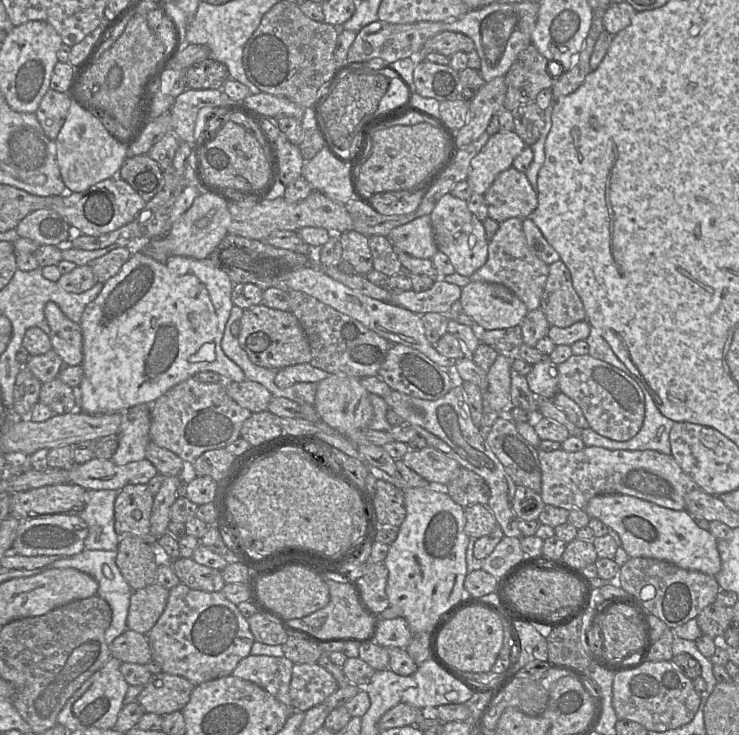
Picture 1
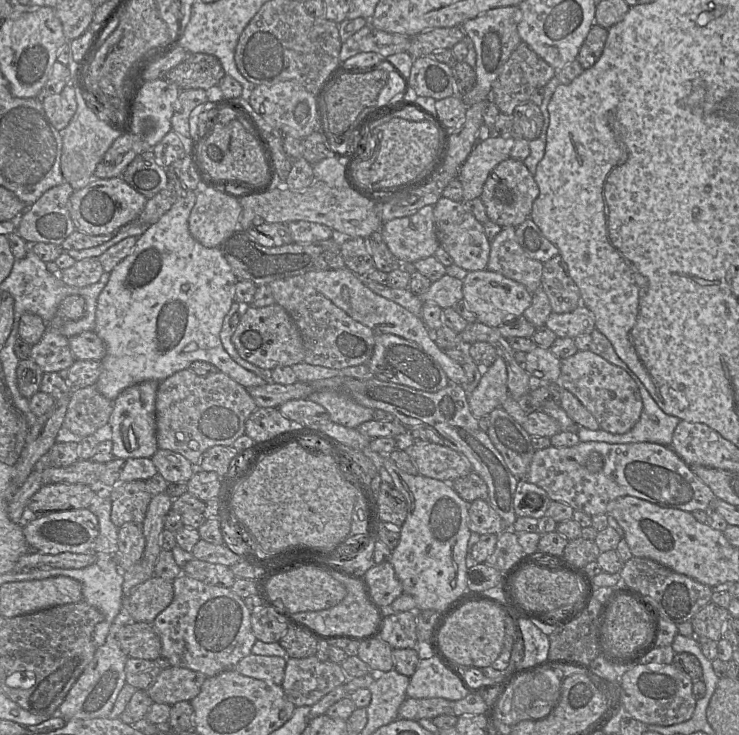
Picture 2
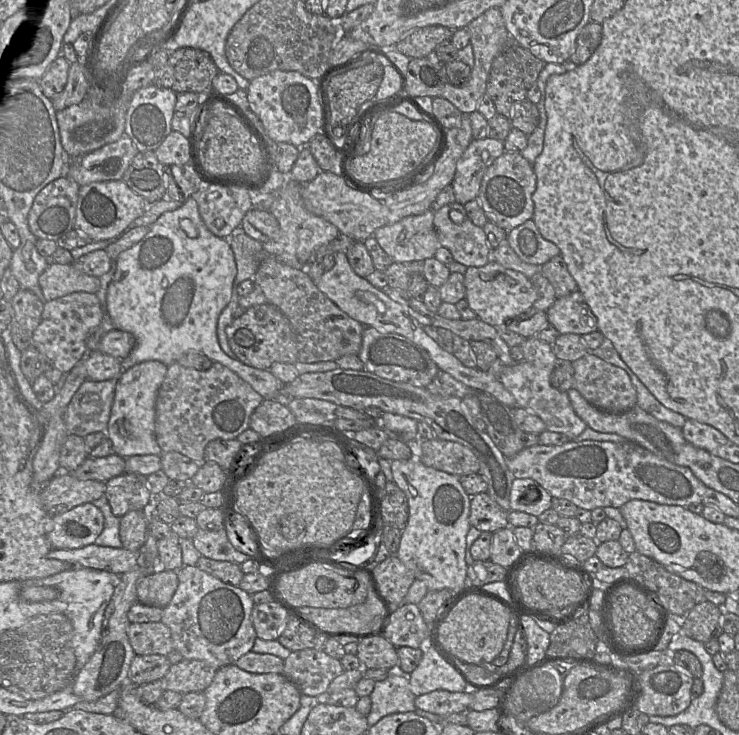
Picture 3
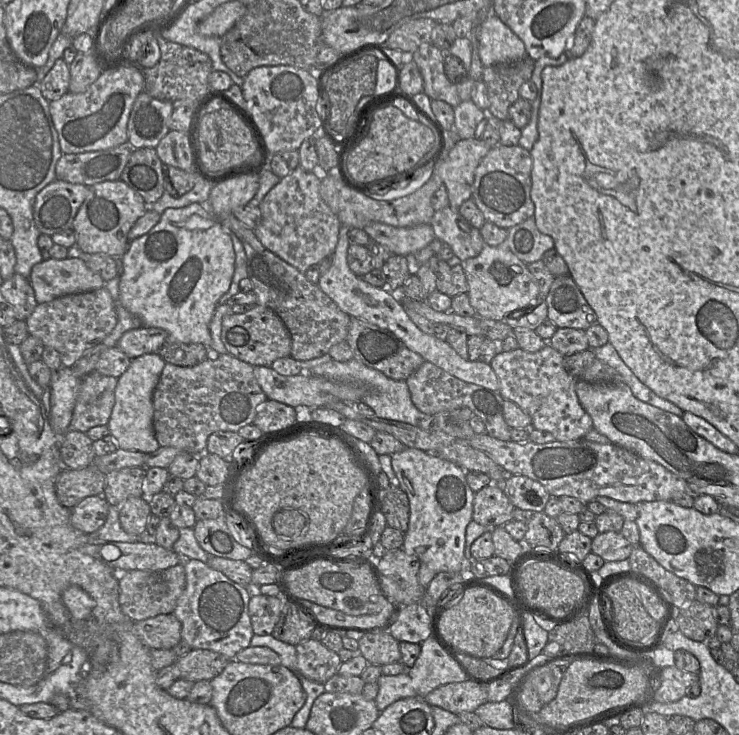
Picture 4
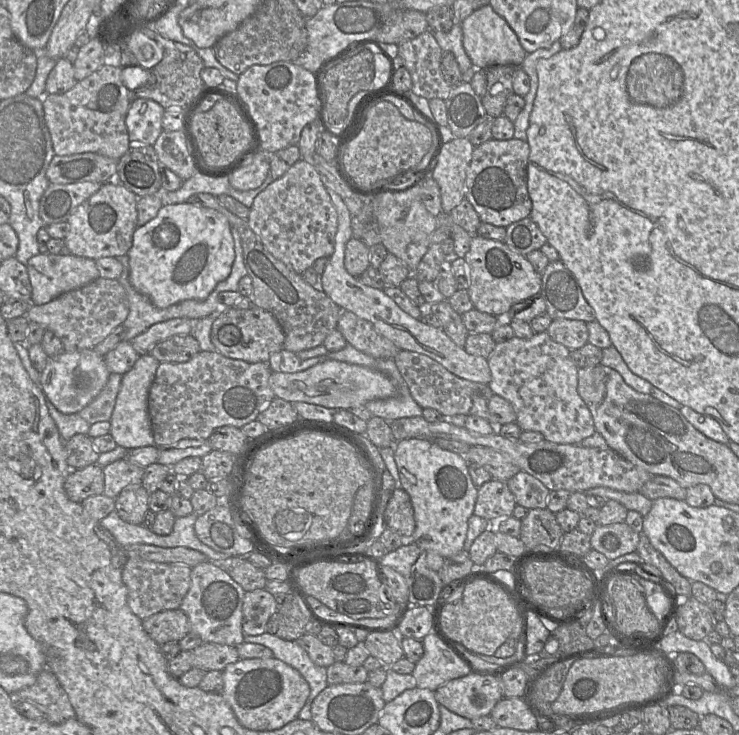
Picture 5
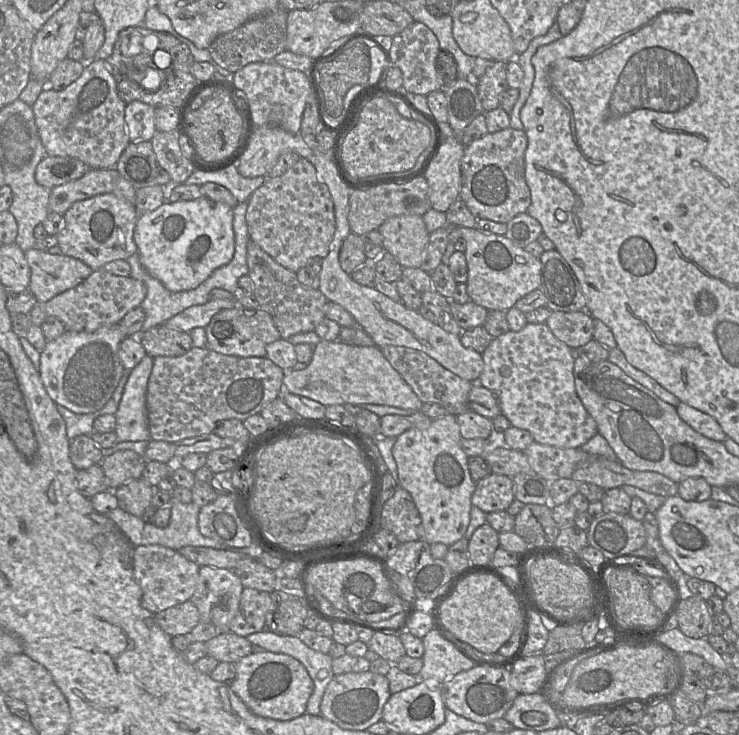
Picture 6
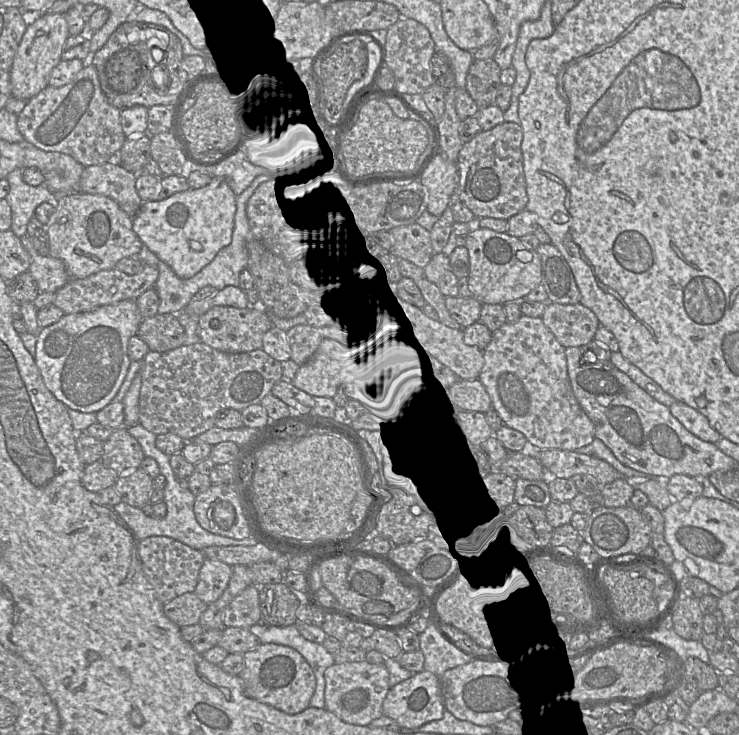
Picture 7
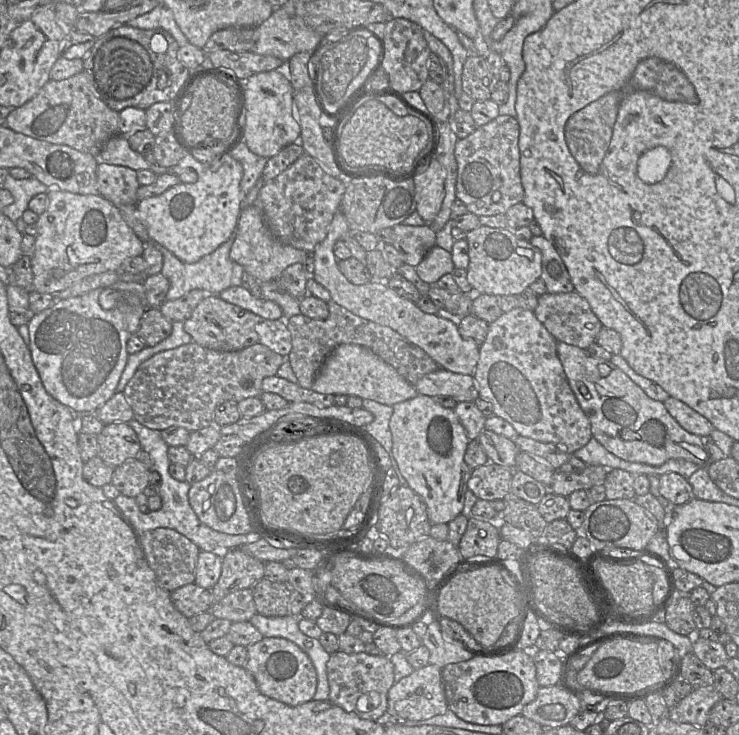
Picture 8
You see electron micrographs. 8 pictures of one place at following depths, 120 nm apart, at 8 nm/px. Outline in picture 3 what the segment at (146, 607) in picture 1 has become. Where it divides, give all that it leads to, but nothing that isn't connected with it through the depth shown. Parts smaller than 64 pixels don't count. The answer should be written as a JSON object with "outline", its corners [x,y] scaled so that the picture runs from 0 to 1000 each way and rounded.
{"outline":[[[214,774],[187,792],[185,818],[204,826],[223,827],[240,799],[240,777]]]}

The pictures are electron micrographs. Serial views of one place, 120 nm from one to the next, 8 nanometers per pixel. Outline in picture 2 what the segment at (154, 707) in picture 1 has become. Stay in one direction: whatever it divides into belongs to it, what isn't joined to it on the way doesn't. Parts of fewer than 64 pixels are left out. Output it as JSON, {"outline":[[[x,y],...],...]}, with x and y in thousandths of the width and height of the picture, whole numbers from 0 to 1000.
{"outline":[[[231,906],[219,912],[198,940],[207,956],[234,961],[264,950],[279,922],[271,914]]]}

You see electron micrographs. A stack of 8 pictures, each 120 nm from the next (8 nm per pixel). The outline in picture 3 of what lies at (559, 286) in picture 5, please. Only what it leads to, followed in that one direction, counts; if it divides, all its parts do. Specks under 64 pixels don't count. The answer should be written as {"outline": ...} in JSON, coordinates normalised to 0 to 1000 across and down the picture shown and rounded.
{"outline":[[[783,395],[752,405],[739,429],[758,454],[789,456],[809,449],[808,433]]]}

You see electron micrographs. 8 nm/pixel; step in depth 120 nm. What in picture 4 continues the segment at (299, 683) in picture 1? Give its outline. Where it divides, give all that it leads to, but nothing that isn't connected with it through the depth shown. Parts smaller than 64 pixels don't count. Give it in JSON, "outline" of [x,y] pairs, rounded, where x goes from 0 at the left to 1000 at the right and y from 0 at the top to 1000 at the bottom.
{"outline":[[[424,868],[405,875],[401,886],[401,916],[437,932],[457,914],[463,902],[455,887]]]}

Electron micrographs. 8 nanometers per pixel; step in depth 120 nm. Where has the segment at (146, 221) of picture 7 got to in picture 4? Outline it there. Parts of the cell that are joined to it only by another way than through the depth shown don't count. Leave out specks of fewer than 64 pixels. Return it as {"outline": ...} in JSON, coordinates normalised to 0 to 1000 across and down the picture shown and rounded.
{"outline":[[[264,275],[250,282],[225,284],[200,317],[175,331],[165,356],[162,410],[171,422],[189,434],[192,445],[223,449],[227,454],[225,467],[275,468],[283,488],[299,483],[284,473],[283,441],[296,407],[311,392],[318,367],[318,343],[307,313],[279,278]]]}

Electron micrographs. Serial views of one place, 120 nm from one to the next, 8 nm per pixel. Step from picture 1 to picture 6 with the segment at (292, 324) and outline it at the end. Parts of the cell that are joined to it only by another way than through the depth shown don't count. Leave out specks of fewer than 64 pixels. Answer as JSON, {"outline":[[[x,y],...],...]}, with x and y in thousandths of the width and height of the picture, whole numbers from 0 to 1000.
{"outline":[[[319,415],[292,426],[277,445],[280,473],[303,482],[323,486],[360,486],[360,471],[380,460],[364,426],[348,419],[334,420]]]}

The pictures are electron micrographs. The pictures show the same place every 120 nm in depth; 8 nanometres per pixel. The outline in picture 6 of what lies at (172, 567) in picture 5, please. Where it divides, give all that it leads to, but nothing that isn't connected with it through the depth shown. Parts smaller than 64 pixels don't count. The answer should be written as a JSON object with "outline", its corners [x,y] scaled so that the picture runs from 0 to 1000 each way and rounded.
{"outline":[[[215,740],[181,744],[180,781],[192,803],[192,826],[211,835],[256,816],[265,800],[269,773],[269,769],[250,759],[242,750],[229,744]]]}

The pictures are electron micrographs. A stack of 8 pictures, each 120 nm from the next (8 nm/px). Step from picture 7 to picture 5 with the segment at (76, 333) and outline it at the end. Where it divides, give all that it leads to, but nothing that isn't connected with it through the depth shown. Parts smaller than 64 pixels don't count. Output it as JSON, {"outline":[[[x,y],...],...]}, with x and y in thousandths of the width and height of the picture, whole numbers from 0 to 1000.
{"outline":[[[127,475],[84,478],[74,486],[65,484],[64,495],[54,507],[54,527],[81,561],[99,563],[106,562],[133,539],[145,522],[147,510],[141,484],[135,484]]]}

